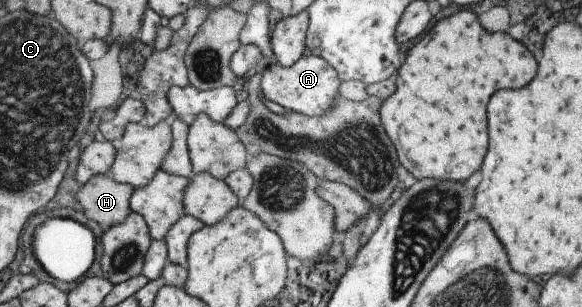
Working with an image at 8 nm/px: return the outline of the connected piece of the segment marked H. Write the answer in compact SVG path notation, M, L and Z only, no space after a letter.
M108 173L92 175L75 193L83 215L99 225L117 225L130 211L129 198L132 194L129 184L120 184Z

